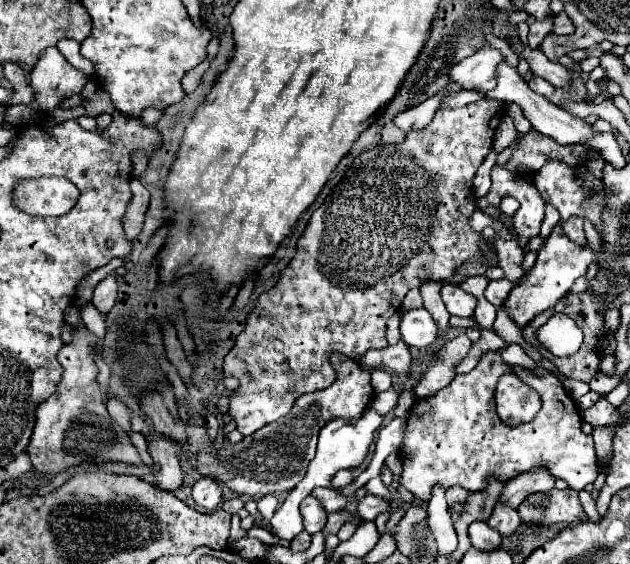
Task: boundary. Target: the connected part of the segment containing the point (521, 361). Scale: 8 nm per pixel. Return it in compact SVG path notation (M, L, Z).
M508 343L504 349L498 349L496 351L508 365L522 365L522 367L526 367L526 369L532 369L532 367L536 367L536 363L524 353L524 349L520 347L520 345L516 345L516 343Z

